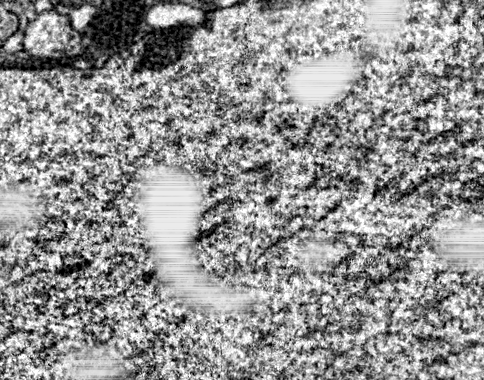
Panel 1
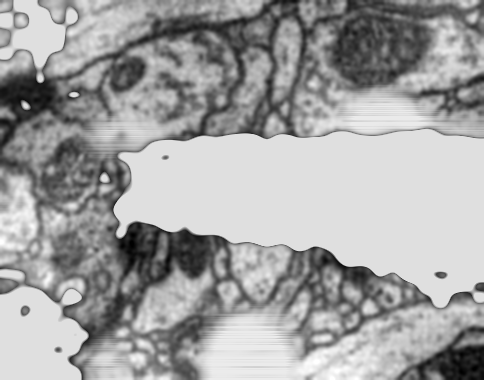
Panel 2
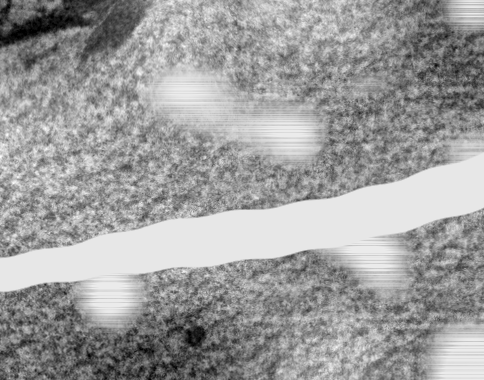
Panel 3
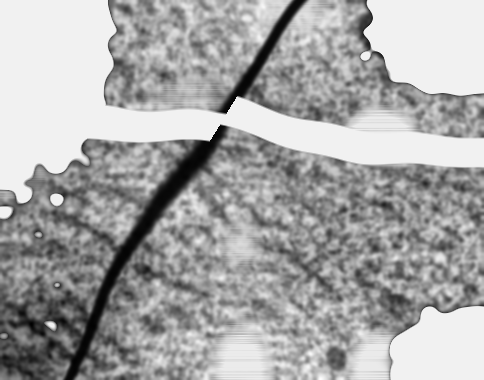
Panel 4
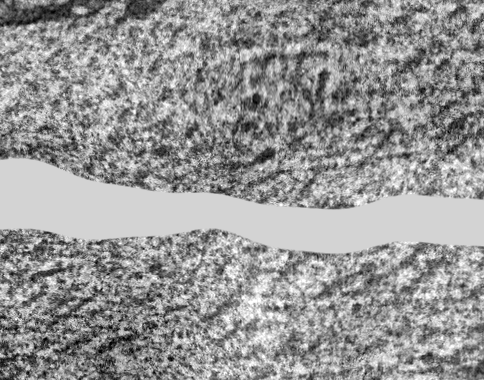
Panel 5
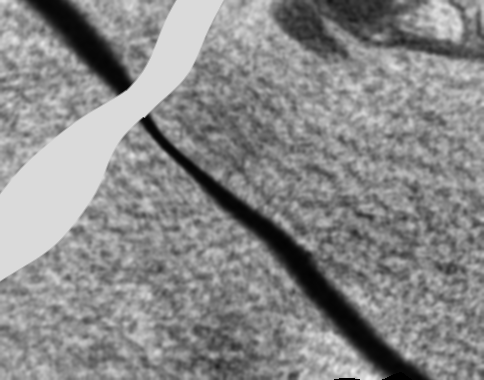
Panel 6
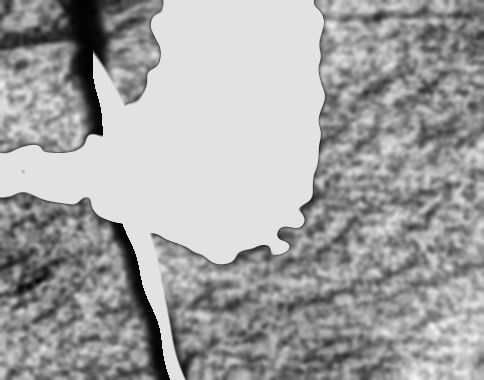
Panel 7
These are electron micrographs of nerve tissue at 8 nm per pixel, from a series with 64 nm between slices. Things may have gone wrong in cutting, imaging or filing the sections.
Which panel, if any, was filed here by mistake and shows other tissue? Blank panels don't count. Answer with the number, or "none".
2

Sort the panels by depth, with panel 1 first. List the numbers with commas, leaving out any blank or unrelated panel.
1, 5, 6, 4, 3, 7

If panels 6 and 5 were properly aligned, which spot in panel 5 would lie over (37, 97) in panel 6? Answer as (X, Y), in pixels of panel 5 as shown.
(423, 116)

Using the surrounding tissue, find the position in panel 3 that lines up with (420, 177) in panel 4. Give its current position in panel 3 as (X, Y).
(94, 141)

